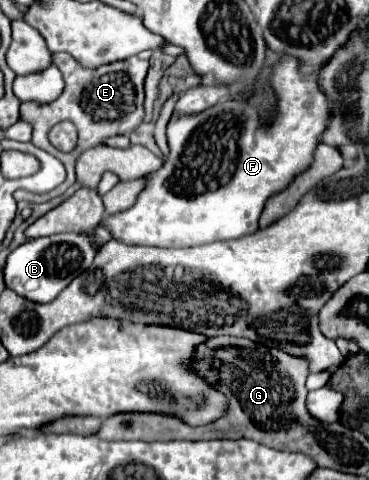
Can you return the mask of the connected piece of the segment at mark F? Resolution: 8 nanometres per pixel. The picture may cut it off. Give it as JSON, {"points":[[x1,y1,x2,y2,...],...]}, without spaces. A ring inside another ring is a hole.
{"points":[[284,56,280,64,276,64,272,86,280,104,276,120,270,128,260,126,258,112,246,100,226,100,202,114,172,118,168,122,170,154,166,156,162,168,144,176,146,186,138,194,138,200,132,208,102,220,102,226,112,234,112,238,134,246,186,248,256,232,266,198,286,188,294,174,310,166,314,148,320,144,320,134,332,116,328,98,316,86,316,74,308,78,300,76,298,62,290,60,290,56]]}

